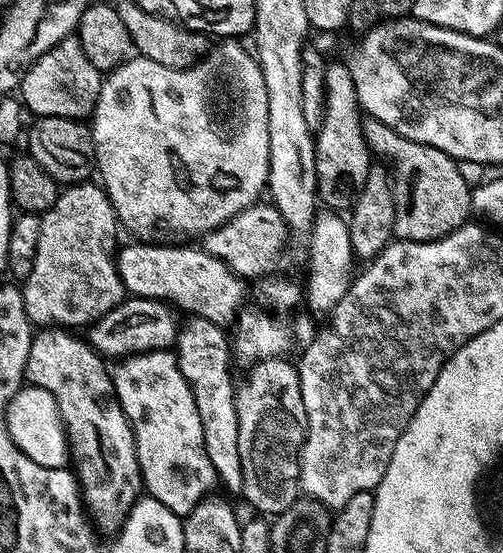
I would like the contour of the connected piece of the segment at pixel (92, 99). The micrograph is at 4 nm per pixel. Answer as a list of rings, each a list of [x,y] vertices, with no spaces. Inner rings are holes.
[[[72,35],[57,43],[45,55],[41,55],[23,74],[17,90],[26,112],[35,117],[64,117],[74,121],[90,118],[97,107],[104,74],[93,63],[81,47],[78,36]]]

